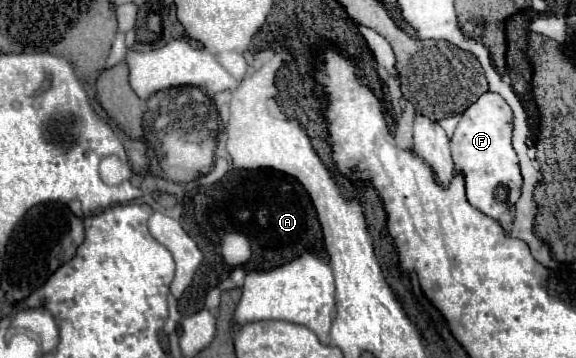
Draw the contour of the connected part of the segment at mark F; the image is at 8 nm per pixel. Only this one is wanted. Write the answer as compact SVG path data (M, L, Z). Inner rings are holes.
M483 93L463 115L451 137L451 153L457 171L465 179L467 199L473 207L485 215L499 219L507 209L511 209L517 193L521 191L521 173L517 153L511 145L513 133L513 111L507 101L497 93ZM503 187L507 197L501 201L497 189Z

